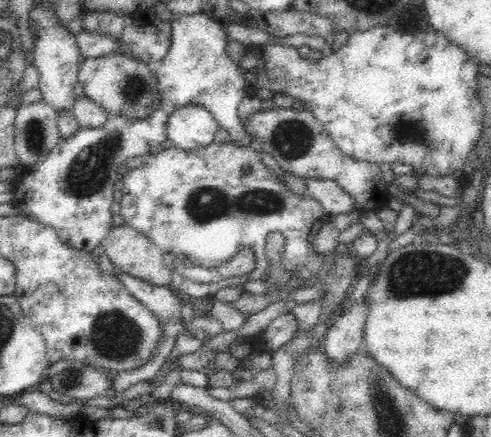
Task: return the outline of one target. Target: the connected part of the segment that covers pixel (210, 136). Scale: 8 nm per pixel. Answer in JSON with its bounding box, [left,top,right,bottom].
[167,104,219,152]

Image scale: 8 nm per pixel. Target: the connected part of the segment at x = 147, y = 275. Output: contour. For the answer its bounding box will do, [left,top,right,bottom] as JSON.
[101,223,171,286]

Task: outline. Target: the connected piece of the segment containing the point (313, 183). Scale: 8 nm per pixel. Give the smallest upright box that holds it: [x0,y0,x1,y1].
[304,177,354,215]

